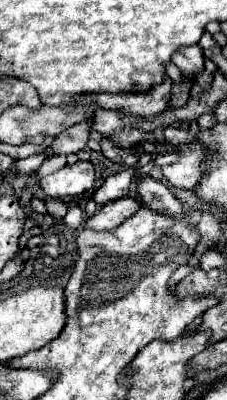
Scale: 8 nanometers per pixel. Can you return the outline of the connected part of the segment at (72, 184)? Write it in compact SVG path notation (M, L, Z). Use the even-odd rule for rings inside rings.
M77 161L41 179L41 189L53 199L73 199L93 187L95 173L89 161Z

